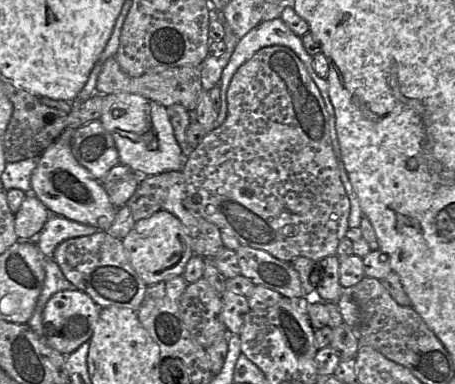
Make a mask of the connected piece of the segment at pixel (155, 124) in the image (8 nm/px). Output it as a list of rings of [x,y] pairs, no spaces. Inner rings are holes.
[[[107,94],[103,95],[99,120],[114,139],[119,164],[129,166],[139,175],[183,171],[186,157],[175,139],[165,106],[137,94]]]

